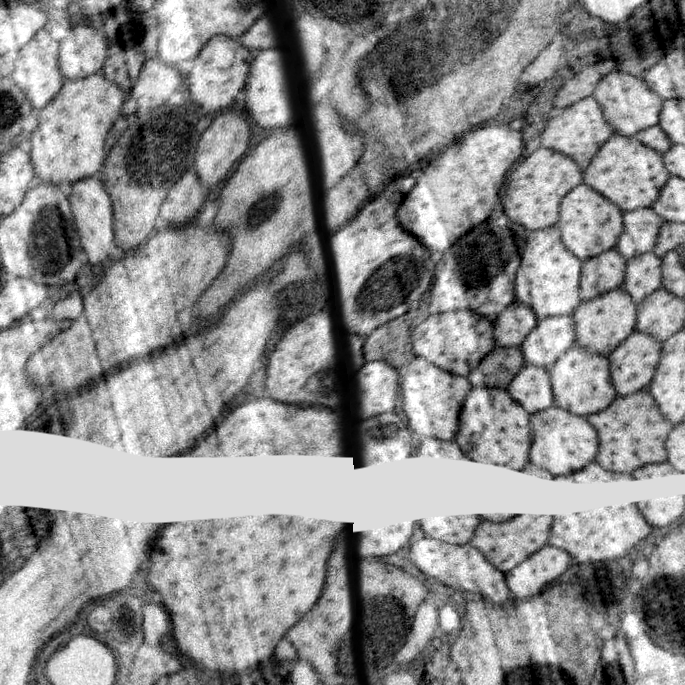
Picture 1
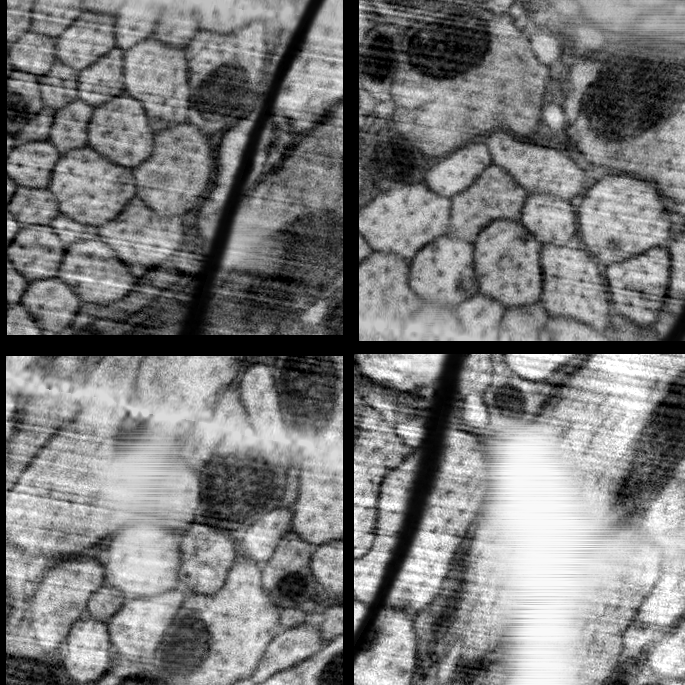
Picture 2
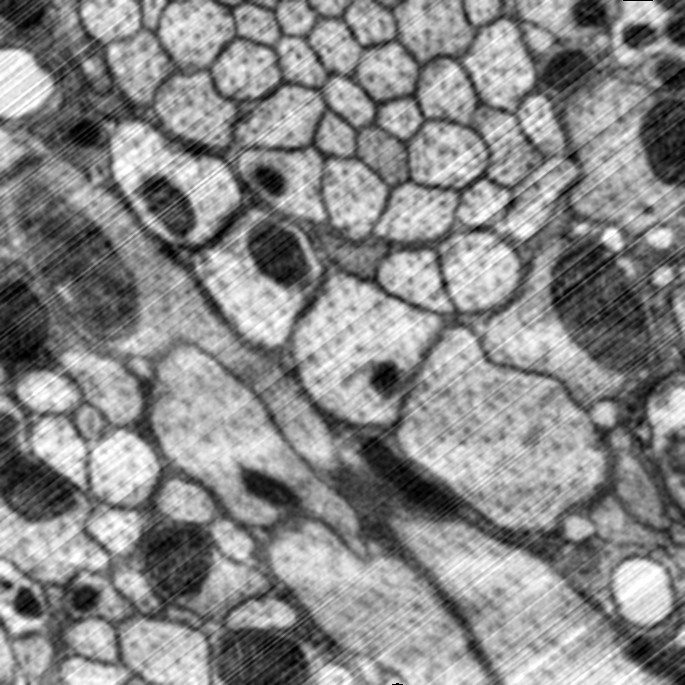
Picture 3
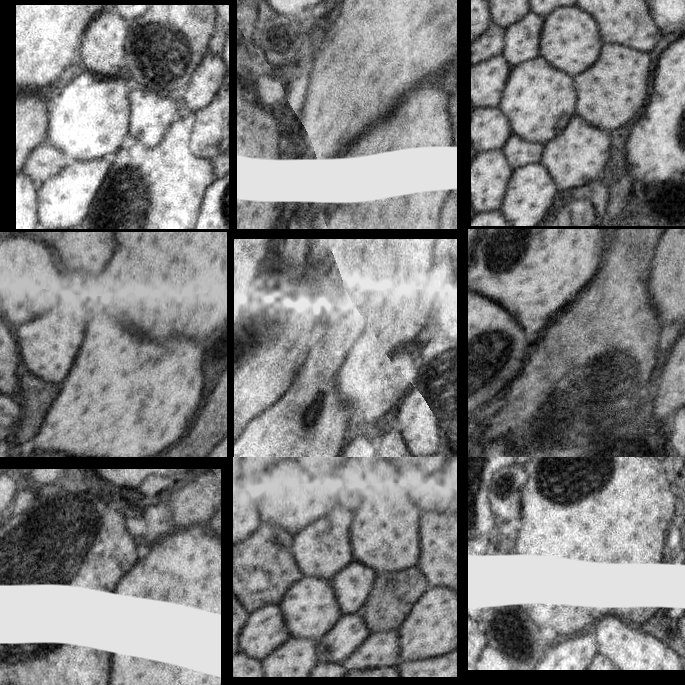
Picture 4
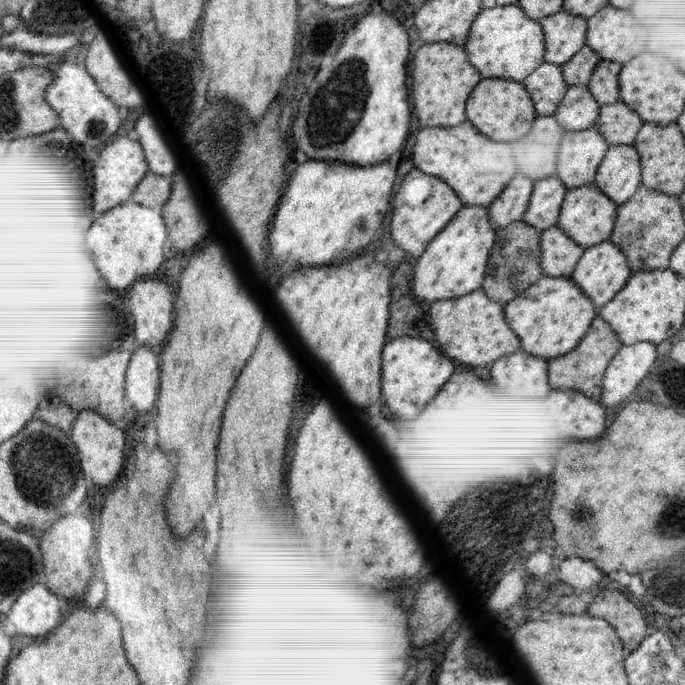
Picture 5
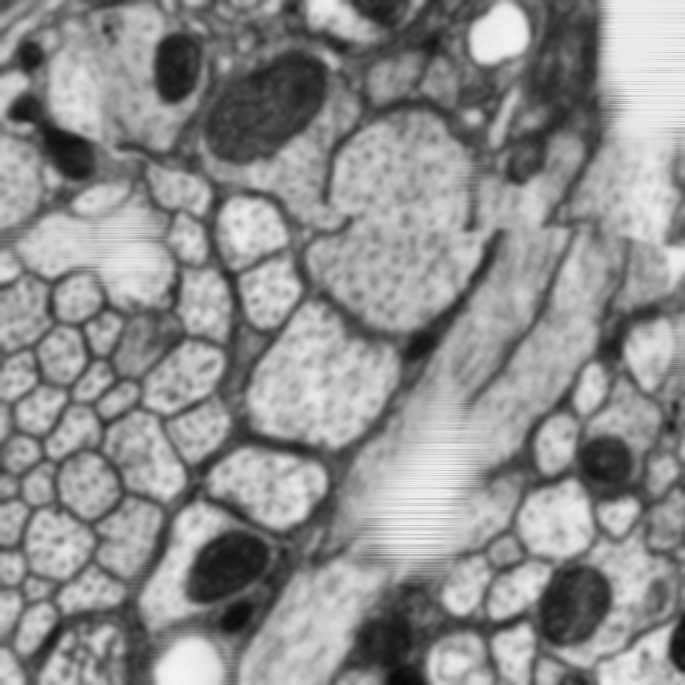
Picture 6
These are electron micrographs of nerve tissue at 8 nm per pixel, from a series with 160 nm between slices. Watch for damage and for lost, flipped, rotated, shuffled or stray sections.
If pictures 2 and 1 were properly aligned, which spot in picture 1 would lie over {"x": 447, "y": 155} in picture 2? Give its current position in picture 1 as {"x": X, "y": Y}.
{"x": 548, "y": 583}

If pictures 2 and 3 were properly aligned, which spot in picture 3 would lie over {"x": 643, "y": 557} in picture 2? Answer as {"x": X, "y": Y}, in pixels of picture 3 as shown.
{"x": 427, "y": 672}

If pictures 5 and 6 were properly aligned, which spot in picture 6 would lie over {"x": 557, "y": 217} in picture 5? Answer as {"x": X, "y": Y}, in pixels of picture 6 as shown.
{"x": 95, "y": 361}

